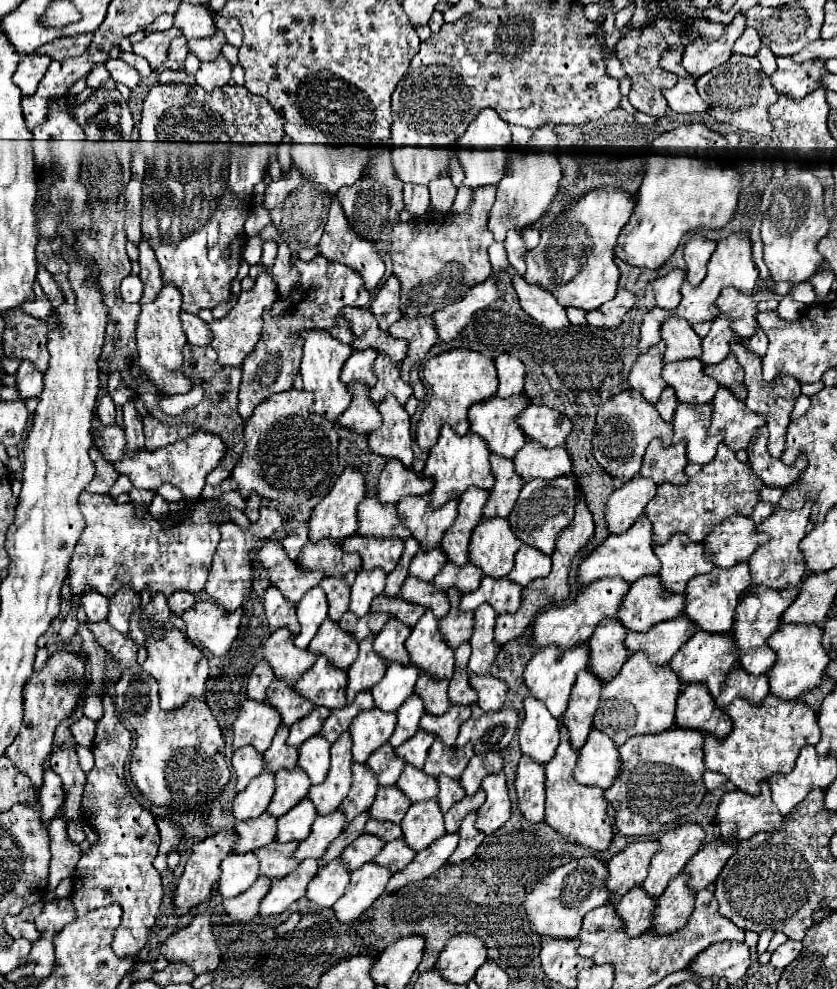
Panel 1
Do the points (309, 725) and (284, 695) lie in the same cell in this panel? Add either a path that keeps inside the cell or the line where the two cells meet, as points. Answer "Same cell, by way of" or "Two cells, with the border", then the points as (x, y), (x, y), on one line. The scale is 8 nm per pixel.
Two cells, with the border (290, 727), (295, 722), (298, 722), (301, 718), (305, 718), (305, 716), (308, 716), (314, 710), (314, 705)

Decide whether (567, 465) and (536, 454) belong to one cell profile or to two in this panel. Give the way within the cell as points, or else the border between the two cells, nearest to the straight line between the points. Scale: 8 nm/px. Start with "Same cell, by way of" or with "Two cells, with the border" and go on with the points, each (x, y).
Same cell, by way of (552, 463)

